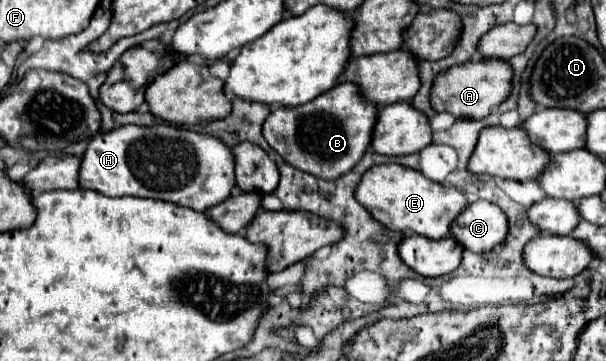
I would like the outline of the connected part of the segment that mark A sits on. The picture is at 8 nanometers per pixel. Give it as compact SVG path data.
M469 60L465 64L449 68L447 72L437 74L431 90L431 104L437 112L451 112L457 118L485 118L489 116L491 108L497 108L501 102L507 100L507 96L511 94L511 80L513 68L507 60Z

